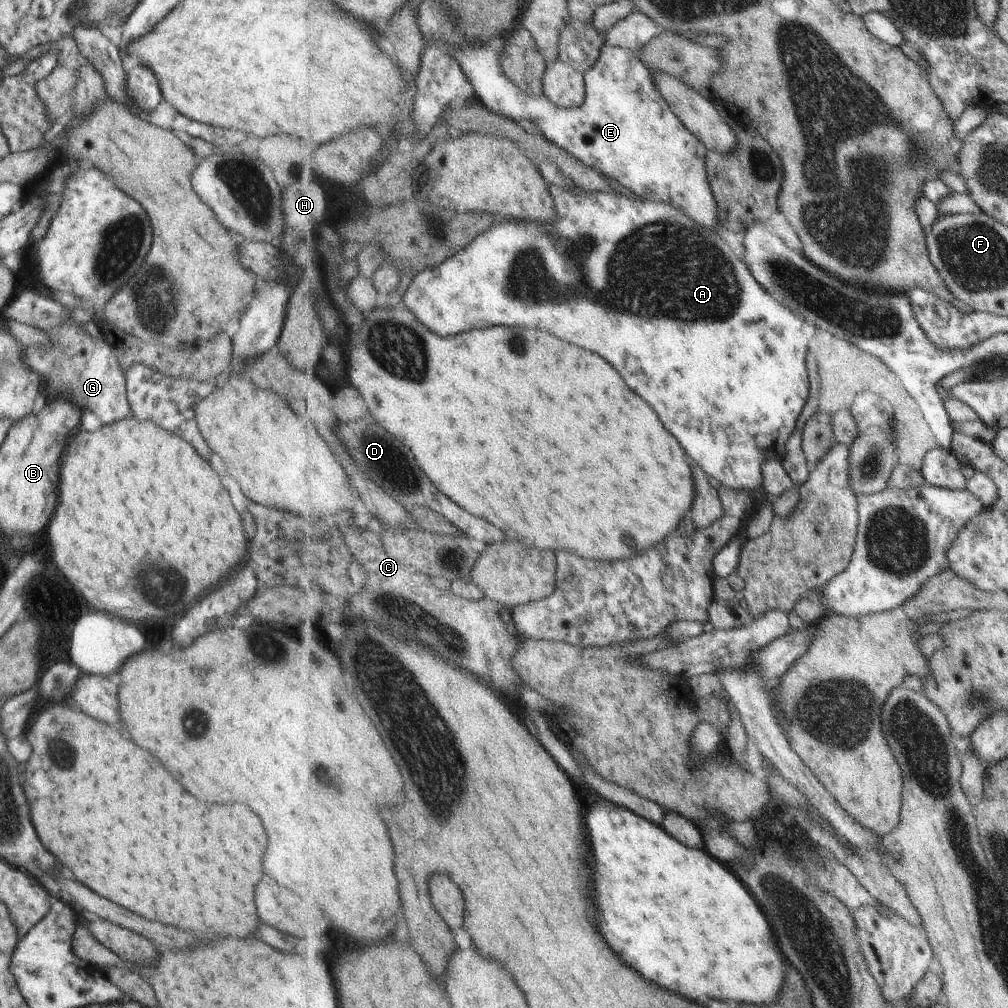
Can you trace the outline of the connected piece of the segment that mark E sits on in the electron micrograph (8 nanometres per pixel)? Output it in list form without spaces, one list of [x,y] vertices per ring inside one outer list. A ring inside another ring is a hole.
[[[494,37],[488,44],[479,46],[479,48],[452,47],[447,49],[455,60],[462,64],[467,76],[474,84],[478,101],[492,111],[516,122],[522,119],[530,120],[551,142],[558,144],[587,166],[598,170],[606,177],[613,178],[625,188],[629,188],[636,196],[674,205],[697,224],[710,228],[716,233],[725,232],[726,229],[723,228],[720,219],[720,206],[712,191],[707,166],[705,166],[707,145],[683,124],[678,113],[670,107],[668,100],[653,82],[650,70],[638,57],[636,51],[606,44],[599,60],[584,72],[586,77],[585,102],[580,107],[563,108],[555,106],[554,102],[551,102],[545,95],[533,96],[521,92],[513,82],[507,80],[499,64],[499,54],[506,44],[505,38]]]

